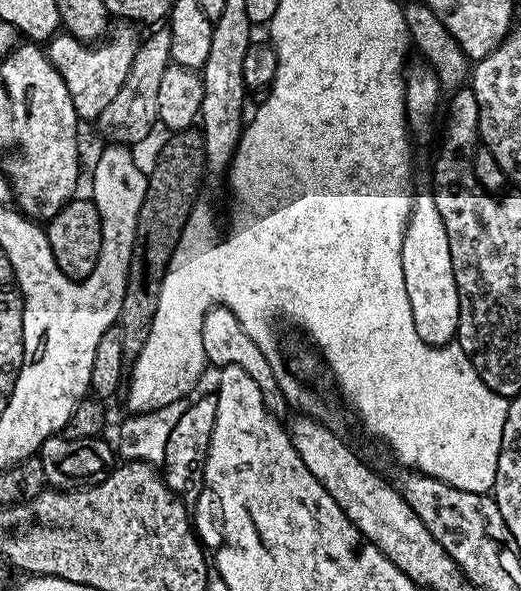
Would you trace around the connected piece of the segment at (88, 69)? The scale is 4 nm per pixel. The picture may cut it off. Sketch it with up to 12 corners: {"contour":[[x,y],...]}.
{"contour":[[133,23],[91,46],[48,41],[79,121],[97,121],[124,86],[143,37]]}

